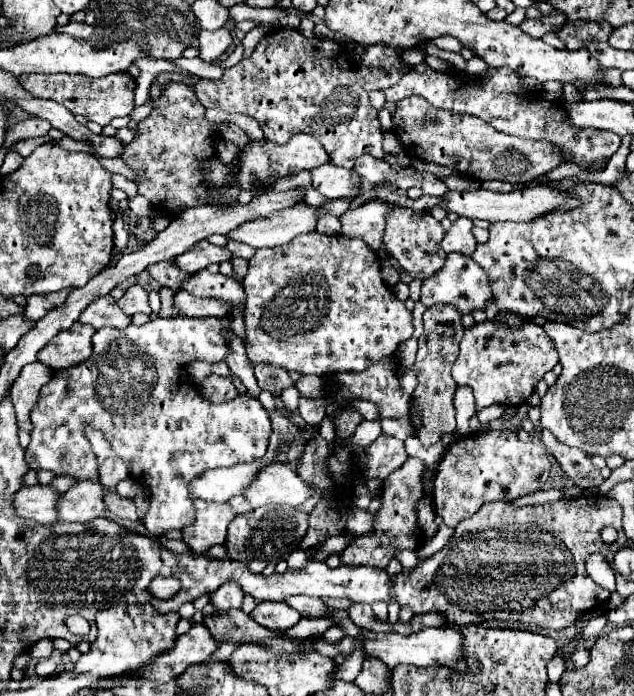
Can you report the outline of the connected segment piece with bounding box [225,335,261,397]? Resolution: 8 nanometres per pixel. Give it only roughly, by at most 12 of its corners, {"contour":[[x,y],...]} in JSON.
{"contour":[[235,335],[225,357],[231,373],[247,387],[247,395],[259,397],[261,389],[245,343]]}

